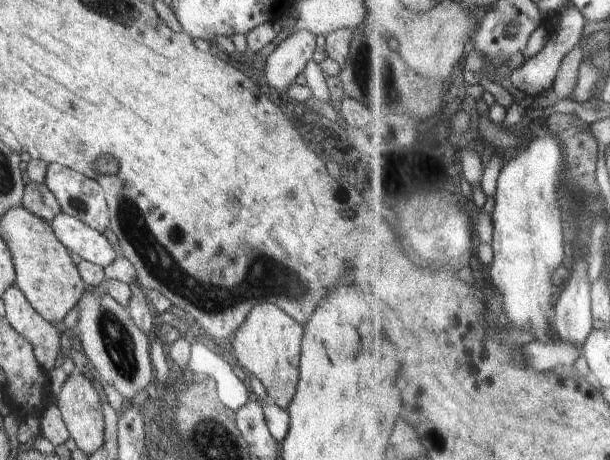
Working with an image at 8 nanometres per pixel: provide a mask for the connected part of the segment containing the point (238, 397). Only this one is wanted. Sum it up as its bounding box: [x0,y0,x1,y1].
[187,338,251,412]

